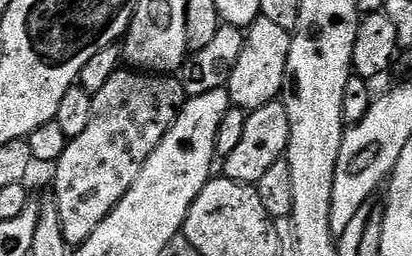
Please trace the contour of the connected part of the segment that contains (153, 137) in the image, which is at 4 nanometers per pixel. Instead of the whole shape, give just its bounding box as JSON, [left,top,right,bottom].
[54,70,186,238]

